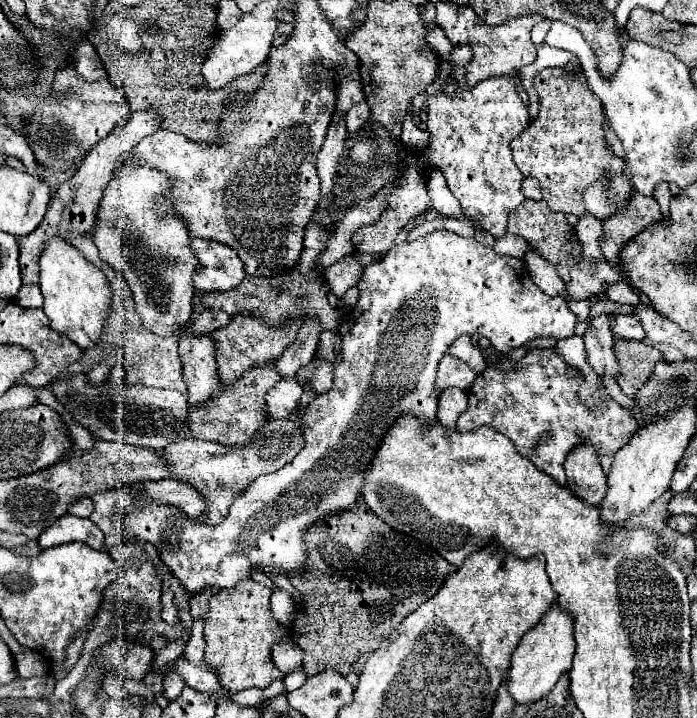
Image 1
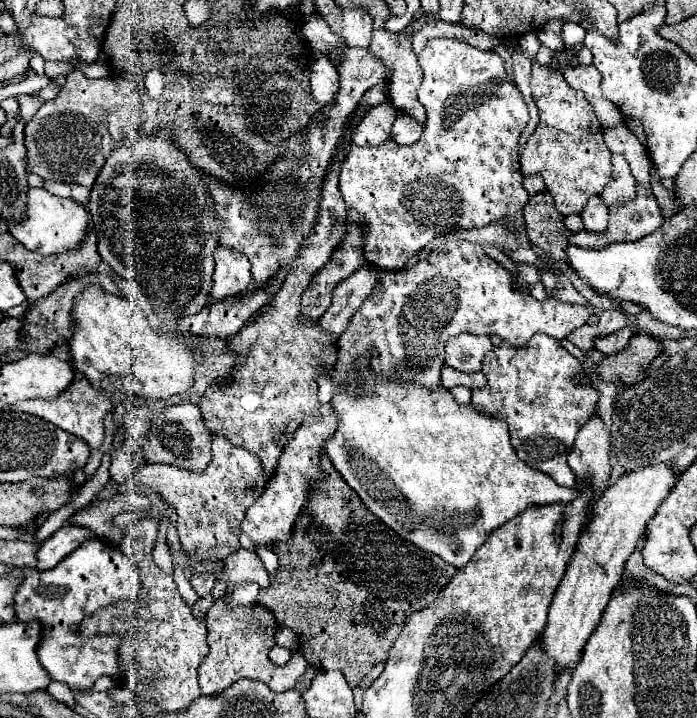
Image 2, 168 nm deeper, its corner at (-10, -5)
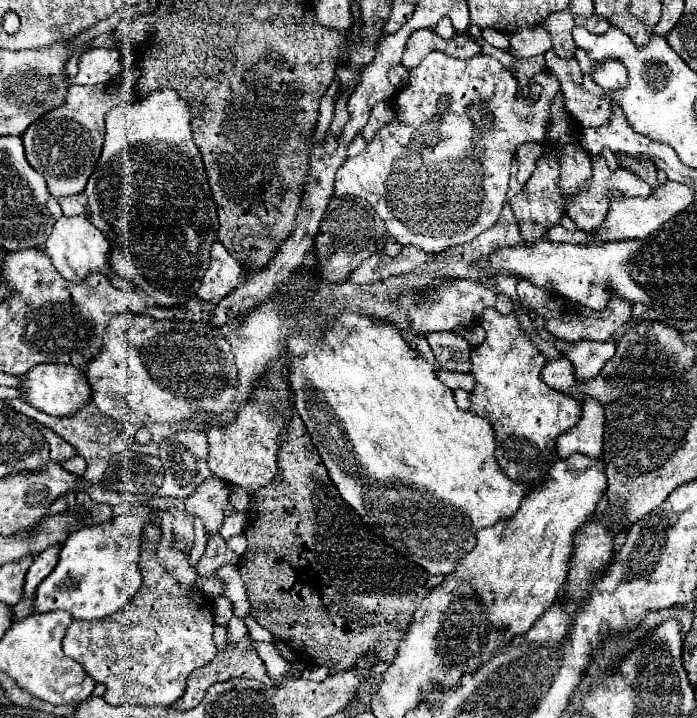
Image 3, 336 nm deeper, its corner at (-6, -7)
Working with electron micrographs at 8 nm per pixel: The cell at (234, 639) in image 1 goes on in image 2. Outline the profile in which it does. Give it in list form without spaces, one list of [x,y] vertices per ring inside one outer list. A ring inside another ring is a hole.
[[[218,598],[208,614],[206,614],[206,626],[208,626],[208,646],[210,646],[210,652],[208,656],[204,658],[204,662],[200,664],[198,668],[198,680],[200,680],[200,688],[202,688],[202,694],[218,694],[220,690],[226,690],[228,686],[232,686],[234,682],[238,682],[238,678],[252,678],[252,680],[260,680],[264,684],[270,686],[272,692],[288,692],[288,690],[294,690],[298,678],[306,672],[306,660],[301,652],[297,652],[292,658],[292,662],[288,662],[286,666],[276,666],[270,658],[268,658],[268,652],[272,650],[272,646],[276,644],[274,642],[274,634],[278,630],[278,622],[276,622],[276,616],[270,608],[266,606],[260,606],[260,604],[246,604],[246,606],[230,606],[226,598]]]

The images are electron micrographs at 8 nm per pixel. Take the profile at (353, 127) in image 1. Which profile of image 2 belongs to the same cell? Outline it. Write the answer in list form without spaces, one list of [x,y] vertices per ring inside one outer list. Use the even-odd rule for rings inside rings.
[[[390,102],[374,106],[362,118],[362,122],[356,126],[352,142],[360,144],[360,146],[378,146],[378,144],[382,144],[390,136],[390,128],[396,120],[396,114],[398,112]]]

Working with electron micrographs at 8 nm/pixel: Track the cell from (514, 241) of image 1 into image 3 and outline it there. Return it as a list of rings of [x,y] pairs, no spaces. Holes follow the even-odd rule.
[[[520,280],[518,286],[518,300],[520,304],[528,310],[528,312],[534,312],[538,316],[544,316],[546,324],[544,328],[554,334],[556,338],[560,340],[566,340],[566,342],[576,342],[576,340],[592,340],[598,342],[604,342],[608,340],[622,324],[626,324],[630,320],[630,314],[632,314],[632,304],[628,304],[628,300],[620,300],[620,296],[612,296],[612,300],[608,300],[606,308],[604,310],[590,310],[590,308],[584,308],[572,300],[564,300],[564,296],[558,296],[558,294],[550,294],[548,290],[544,288],[538,288],[526,280]]]

